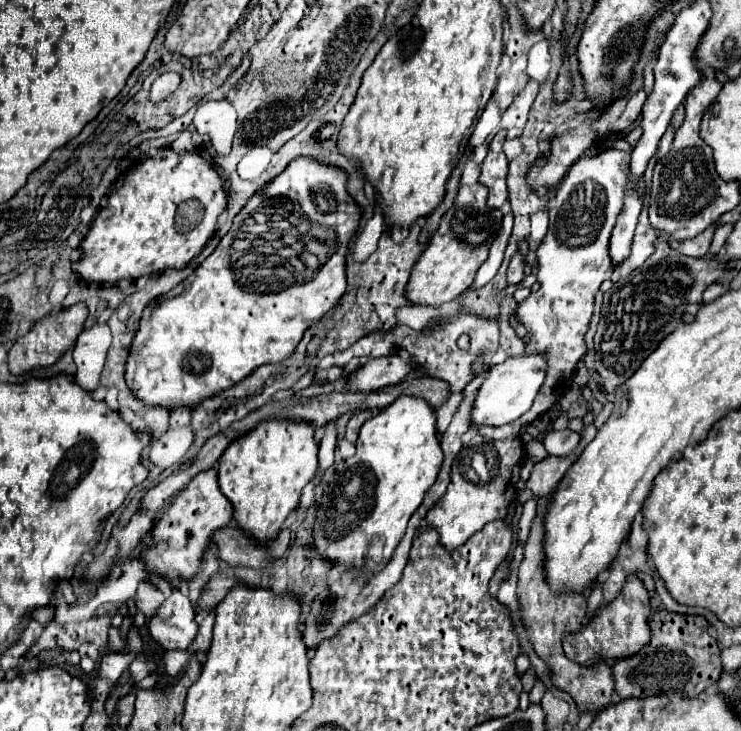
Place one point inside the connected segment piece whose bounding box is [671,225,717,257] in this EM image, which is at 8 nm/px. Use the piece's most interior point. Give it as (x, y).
(698, 246)

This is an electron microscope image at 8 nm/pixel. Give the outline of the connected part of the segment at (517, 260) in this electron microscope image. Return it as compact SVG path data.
M515 255L509 263L509 269L507 269L507 283L515 285L523 279L523 275L525 275L523 273L523 259L521 259L521 255Z

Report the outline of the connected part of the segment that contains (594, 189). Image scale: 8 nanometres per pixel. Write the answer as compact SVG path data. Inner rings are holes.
M615 149L593 157L581 157L557 187L555 203L551 203L549 209L549 233L535 251L539 261L537 281L541 283L541 289L517 305L517 319L531 335L525 353L547 353L547 379L535 397L533 407L523 417L499 427L483 425L479 427L479 435L487 439L519 435L523 427L549 411L569 389L573 371L587 351L585 333L593 315L595 295L599 285L605 279L611 279L613 273L607 245L611 239L611 229L615 227L615 221L625 205L625 195L631 189L629 161L631 155L627 151Z

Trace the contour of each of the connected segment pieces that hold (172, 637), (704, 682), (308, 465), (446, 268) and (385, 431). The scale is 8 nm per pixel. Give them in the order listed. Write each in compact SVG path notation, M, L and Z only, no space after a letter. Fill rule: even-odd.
M173 589L173 593L161 605L157 617L151 621L149 633L165 649L183 651L193 643L199 631L195 617L197 613L189 597L183 591Z
M655 609L649 617L651 641L635 655L621 657L613 663L615 693L621 699L627 697L651 697L651 695L671 695L683 693L695 697L719 681L721 649L715 637L709 635L709 623L699 615L679 615L667 609ZM641 693L641 695L639 695Z
M299 419L261 421L247 437L237 437L219 461L219 487L231 501L239 527L259 541L271 541L285 519L297 509L303 487L319 469L315 427Z
M483 183L461 185L453 207L441 217L437 233L411 271L411 279L407 283L409 301L439 307L441 303L459 297L473 283L479 265L487 259L489 247L499 235L501 221L501 209L489 209L487 205L487 187Z
M401 395L389 407L373 415L359 431L357 453L343 461L343 467L337 473L337 481L331 487L331 505L329 489L323 497L323 503L317 509L317 523L313 527L313 543L319 549L319 555L335 563L347 563L349 567L361 567L365 563L365 553L373 535L385 537L385 557L389 557L399 545L407 521L423 501L423 495L435 483L437 473L443 463L443 451L437 437L437 409L429 405L427 399Z

